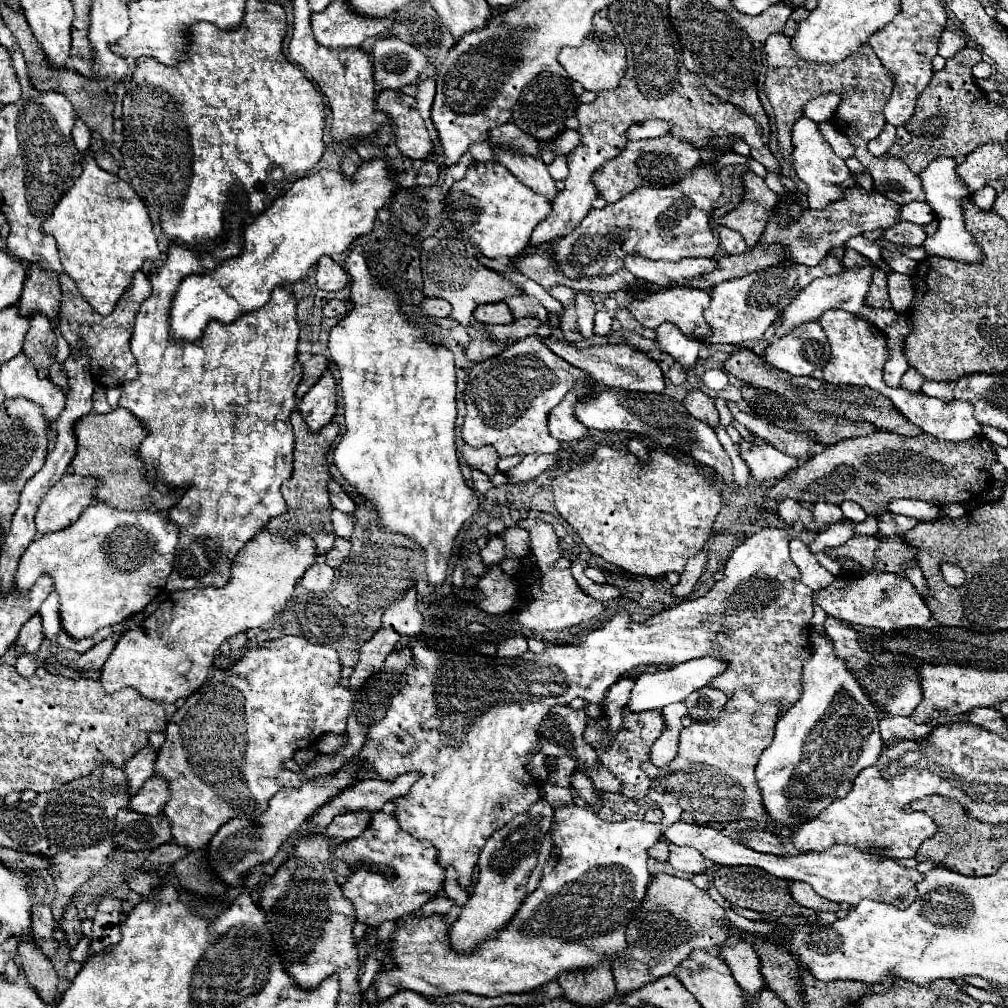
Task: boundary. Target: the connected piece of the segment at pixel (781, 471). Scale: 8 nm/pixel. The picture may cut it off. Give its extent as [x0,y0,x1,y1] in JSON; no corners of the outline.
[740,437,798,483]

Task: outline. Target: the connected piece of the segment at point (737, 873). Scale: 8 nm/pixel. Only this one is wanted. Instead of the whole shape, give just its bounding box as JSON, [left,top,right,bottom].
[712,867,817,925]

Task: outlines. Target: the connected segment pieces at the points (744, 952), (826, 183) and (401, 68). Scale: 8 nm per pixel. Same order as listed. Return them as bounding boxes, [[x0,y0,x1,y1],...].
[[718,941,764,993],[792,115,856,206],[372,37,428,89]]

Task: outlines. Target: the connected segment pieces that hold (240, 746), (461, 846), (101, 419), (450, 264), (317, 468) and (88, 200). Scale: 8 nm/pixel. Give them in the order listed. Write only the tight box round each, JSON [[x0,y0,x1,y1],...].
[[156,635,354,851],[360,529,812,889],[72,407,180,511],[420,237,522,327],[264,411,340,555],[42,151,160,315]]

